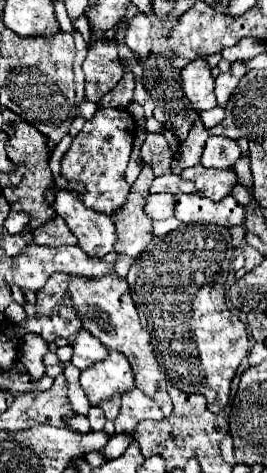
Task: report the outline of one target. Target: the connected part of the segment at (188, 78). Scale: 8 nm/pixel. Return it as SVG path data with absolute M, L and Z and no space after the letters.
M195 58L183 68L181 80L183 80L183 92L195 110L199 112L209 110L217 104L215 78L211 76L211 70L203 58Z

